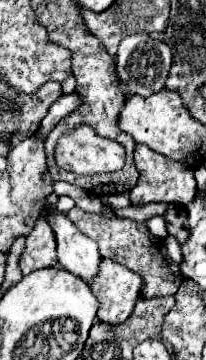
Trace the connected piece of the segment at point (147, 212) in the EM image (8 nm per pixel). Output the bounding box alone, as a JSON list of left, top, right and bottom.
[104,202,167,222]

